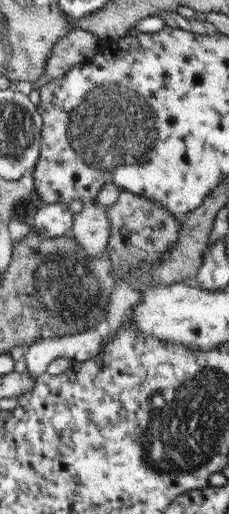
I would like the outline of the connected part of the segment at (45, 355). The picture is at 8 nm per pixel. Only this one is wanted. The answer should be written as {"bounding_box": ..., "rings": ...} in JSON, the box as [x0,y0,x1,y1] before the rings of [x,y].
{"bounding_box":[23,328,105,377],"rings":[[[90,328],[82,333],[62,337],[42,337],[32,346],[26,347],[23,355],[31,377],[38,377],[47,371],[48,364],[57,357],[83,362],[96,355],[105,338],[96,329]]]}

